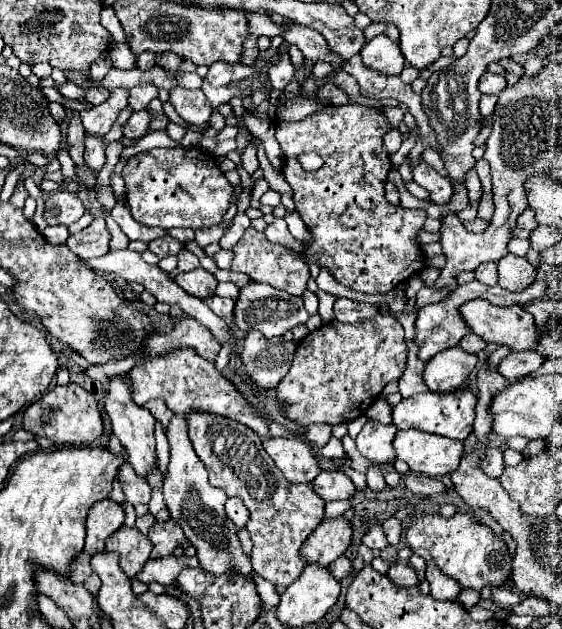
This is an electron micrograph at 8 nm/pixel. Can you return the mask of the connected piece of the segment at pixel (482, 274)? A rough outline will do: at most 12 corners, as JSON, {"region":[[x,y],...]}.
{"region":[[483,263],[475,277],[485,285],[497,285],[497,263]]}

